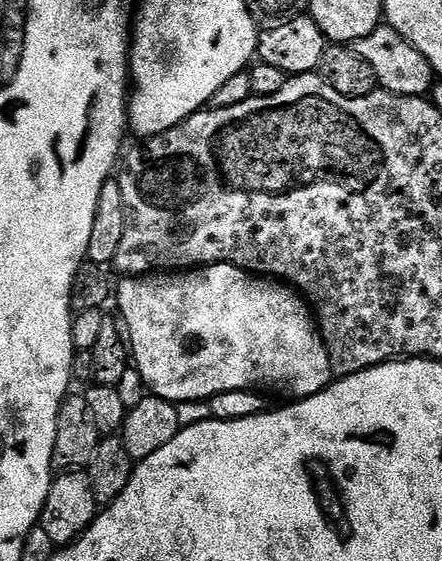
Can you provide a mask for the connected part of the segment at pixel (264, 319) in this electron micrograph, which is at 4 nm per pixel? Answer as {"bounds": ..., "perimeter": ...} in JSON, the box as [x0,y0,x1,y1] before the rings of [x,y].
{"bounds":[117,264,333,402],"perimeter":[[[209,264],[190,270],[175,270],[170,274],[148,274],[146,276],[129,276],[120,279],[117,284],[117,300],[119,296],[119,312],[123,315],[125,336],[129,341],[129,352],[133,357],[134,367],[139,369],[144,385],[154,395],[163,400],[182,402],[184,400],[205,400],[221,394],[223,391],[263,390],[261,388],[276,388],[284,392],[287,398],[302,398],[317,394],[322,388],[332,383],[333,373],[327,347],[323,345],[323,337],[317,331],[312,309],[306,299],[296,289],[280,282],[278,279],[264,278],[259,274],[243,271],[232,264]]]}

